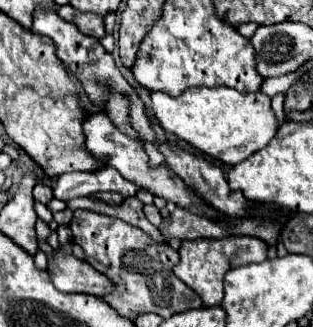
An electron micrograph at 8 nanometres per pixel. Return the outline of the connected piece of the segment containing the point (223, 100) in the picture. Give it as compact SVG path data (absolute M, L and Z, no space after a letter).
M191 87L177 99L159 91L151 93L151 101L153 113L165 131L227 165L237 165L241 159L265 147L279 127L271 99L263 91L241 95L231 87Z

